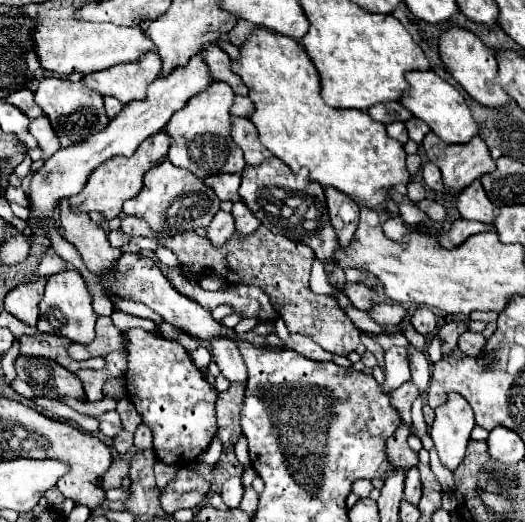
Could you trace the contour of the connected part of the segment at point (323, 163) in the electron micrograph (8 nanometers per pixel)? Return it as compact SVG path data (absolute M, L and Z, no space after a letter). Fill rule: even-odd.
M256 29L242 45L236 61L230 61L232 71L248 87L248 97L254 103L250 121L254 123L260 143L280 157L294 173L308 167L310 179L318 181L322 187L330 185L352 197L356 203L366 207L378 207L386 203L386 193L398 183L408 183L410 175L406 171L404 147L386 135L382 123L372 121L366 111L360 109L332 109L320 97L320 77L304 47L284 35Z

